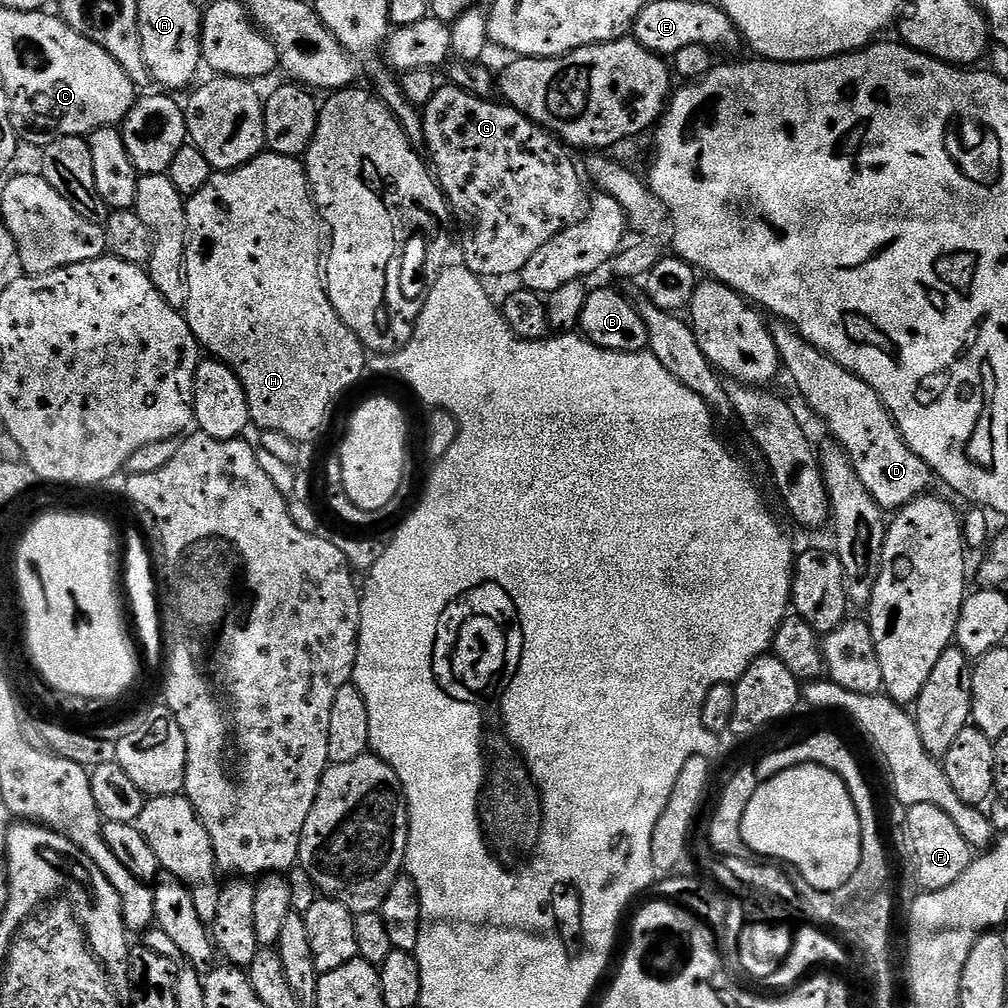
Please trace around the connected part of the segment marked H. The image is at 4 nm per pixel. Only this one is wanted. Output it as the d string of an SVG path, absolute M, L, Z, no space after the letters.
M265 150L240 168L233 168L230 172L213 171L206 186L198 190L198 194L187 197L186 211L188 214L188 241L184 247L184 277L188 283L186 319L190 330L196 335L196 341L209 357L221 360L230 370L234 370L234 374L244 387L248 403L248 419L255 427L257 424L257 429L286 434L286 438L297 442L314 439L323 430L332 403L347 388L352 388L359 382L364 368L366 372L366 349L360 339L348 329L346 322L338 318L328 297L326 280L322 275L322 244L320 248L322 221L320 213L316 211L312 189L308 186L308 173L305 165L297 157L283 156L277 152Z

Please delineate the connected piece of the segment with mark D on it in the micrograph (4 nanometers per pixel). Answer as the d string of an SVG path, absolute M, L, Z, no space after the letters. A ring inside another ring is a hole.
M773 319L770 331L781 365L792 375L805 402L828 423L831 439L844 449L862 486L866 486L876 505L885 510L899 510L916 497L925 495L934 481L932 467L910 450L880 395L855 372L846 370L825 352L807 344L791 324Z

